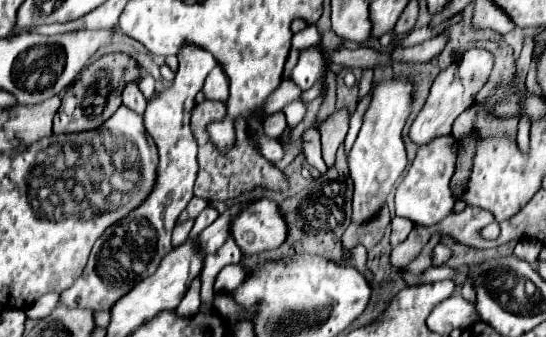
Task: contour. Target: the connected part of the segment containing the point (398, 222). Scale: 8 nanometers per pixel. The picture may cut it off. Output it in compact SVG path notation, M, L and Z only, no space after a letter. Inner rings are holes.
M394 217L392 223L390 223L390 229L392 229L392 235L390 235L392 247L396 247L398 243L402 243L408 237L408 233L412 231L412 227L414 227L414 223L410 219L406 219L406 217Z

